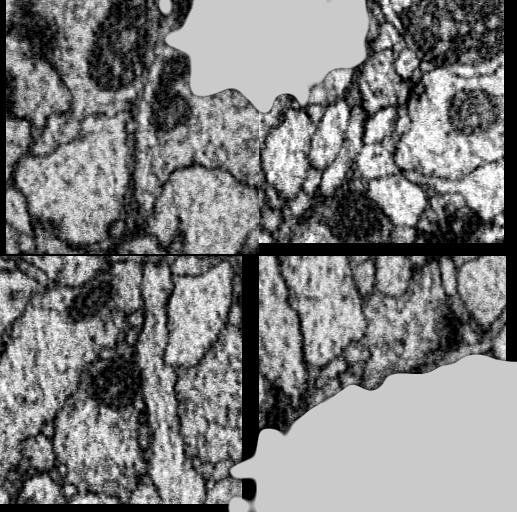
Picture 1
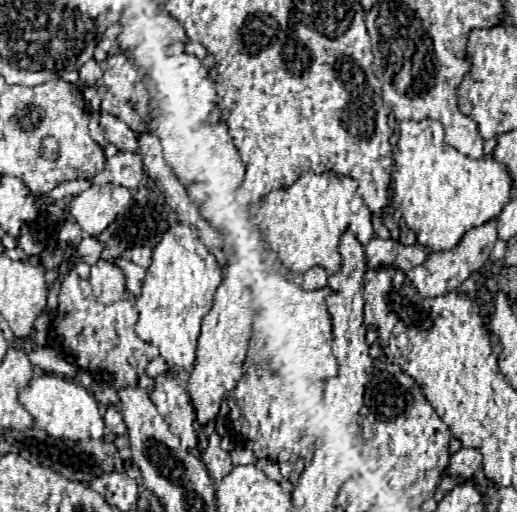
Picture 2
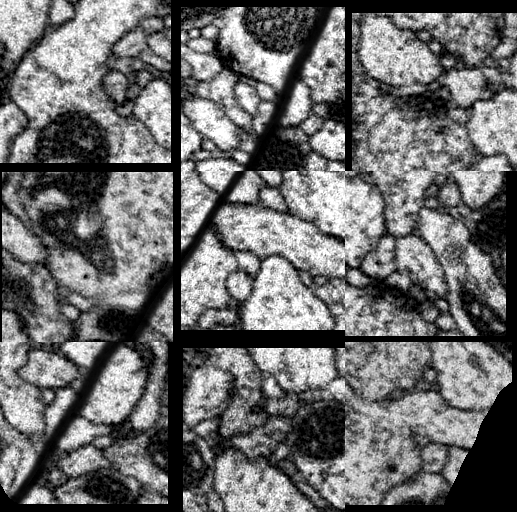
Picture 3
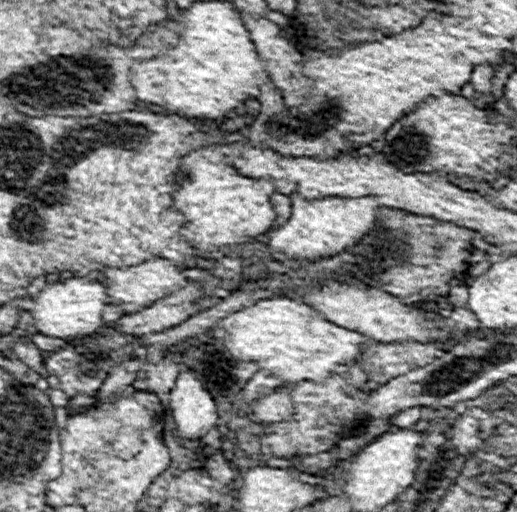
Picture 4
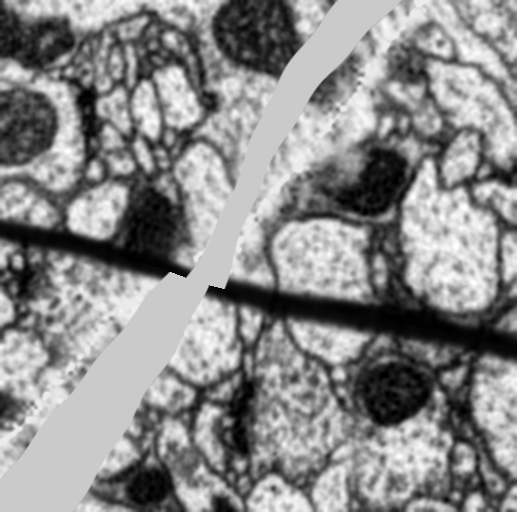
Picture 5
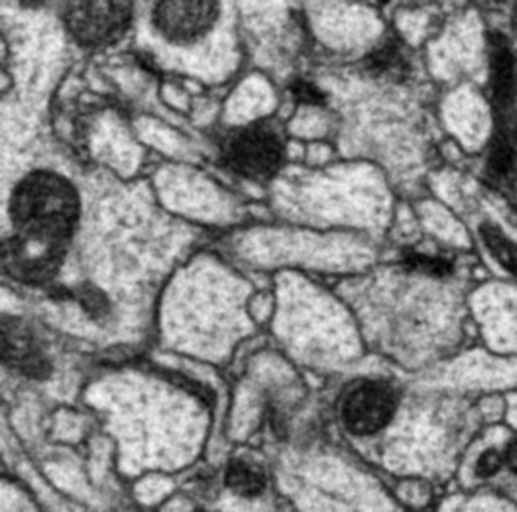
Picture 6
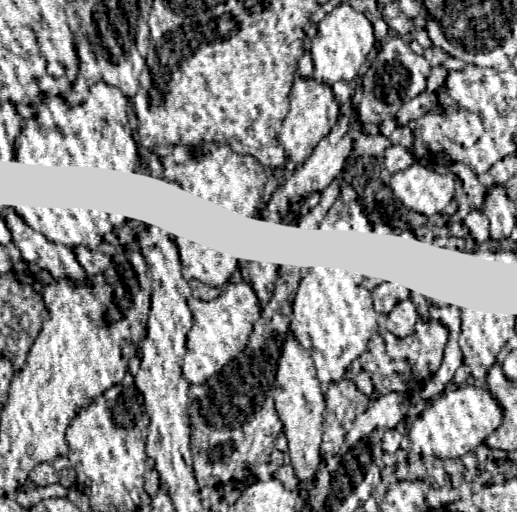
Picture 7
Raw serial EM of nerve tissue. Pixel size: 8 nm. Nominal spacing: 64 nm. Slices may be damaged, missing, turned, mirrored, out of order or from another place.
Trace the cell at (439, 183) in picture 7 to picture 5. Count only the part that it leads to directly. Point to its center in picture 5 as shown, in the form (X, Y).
(92, 216)

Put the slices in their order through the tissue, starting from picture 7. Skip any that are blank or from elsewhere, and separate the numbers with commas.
7, 4, 2, 1, 6, 3, 5

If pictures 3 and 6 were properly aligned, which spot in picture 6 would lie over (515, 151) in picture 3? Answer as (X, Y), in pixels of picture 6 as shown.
(477, 78)

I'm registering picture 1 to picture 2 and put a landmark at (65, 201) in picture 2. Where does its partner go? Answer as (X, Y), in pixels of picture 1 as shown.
(435, 193)

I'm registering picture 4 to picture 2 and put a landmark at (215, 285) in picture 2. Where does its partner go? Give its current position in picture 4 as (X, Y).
(287, 300)

